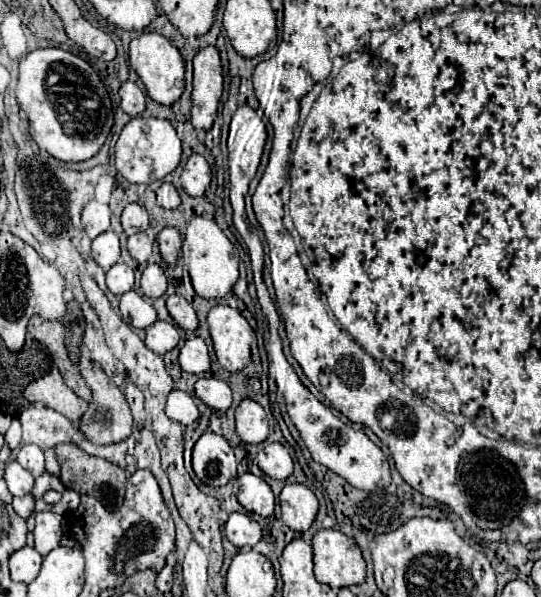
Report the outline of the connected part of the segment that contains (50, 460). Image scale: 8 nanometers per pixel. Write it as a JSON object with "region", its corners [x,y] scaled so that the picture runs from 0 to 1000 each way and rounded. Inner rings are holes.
{"region":[[[83,752],[83,781],[85,789],[98,796],[111,796],[111,781],[105,774],[98,752]]]}

